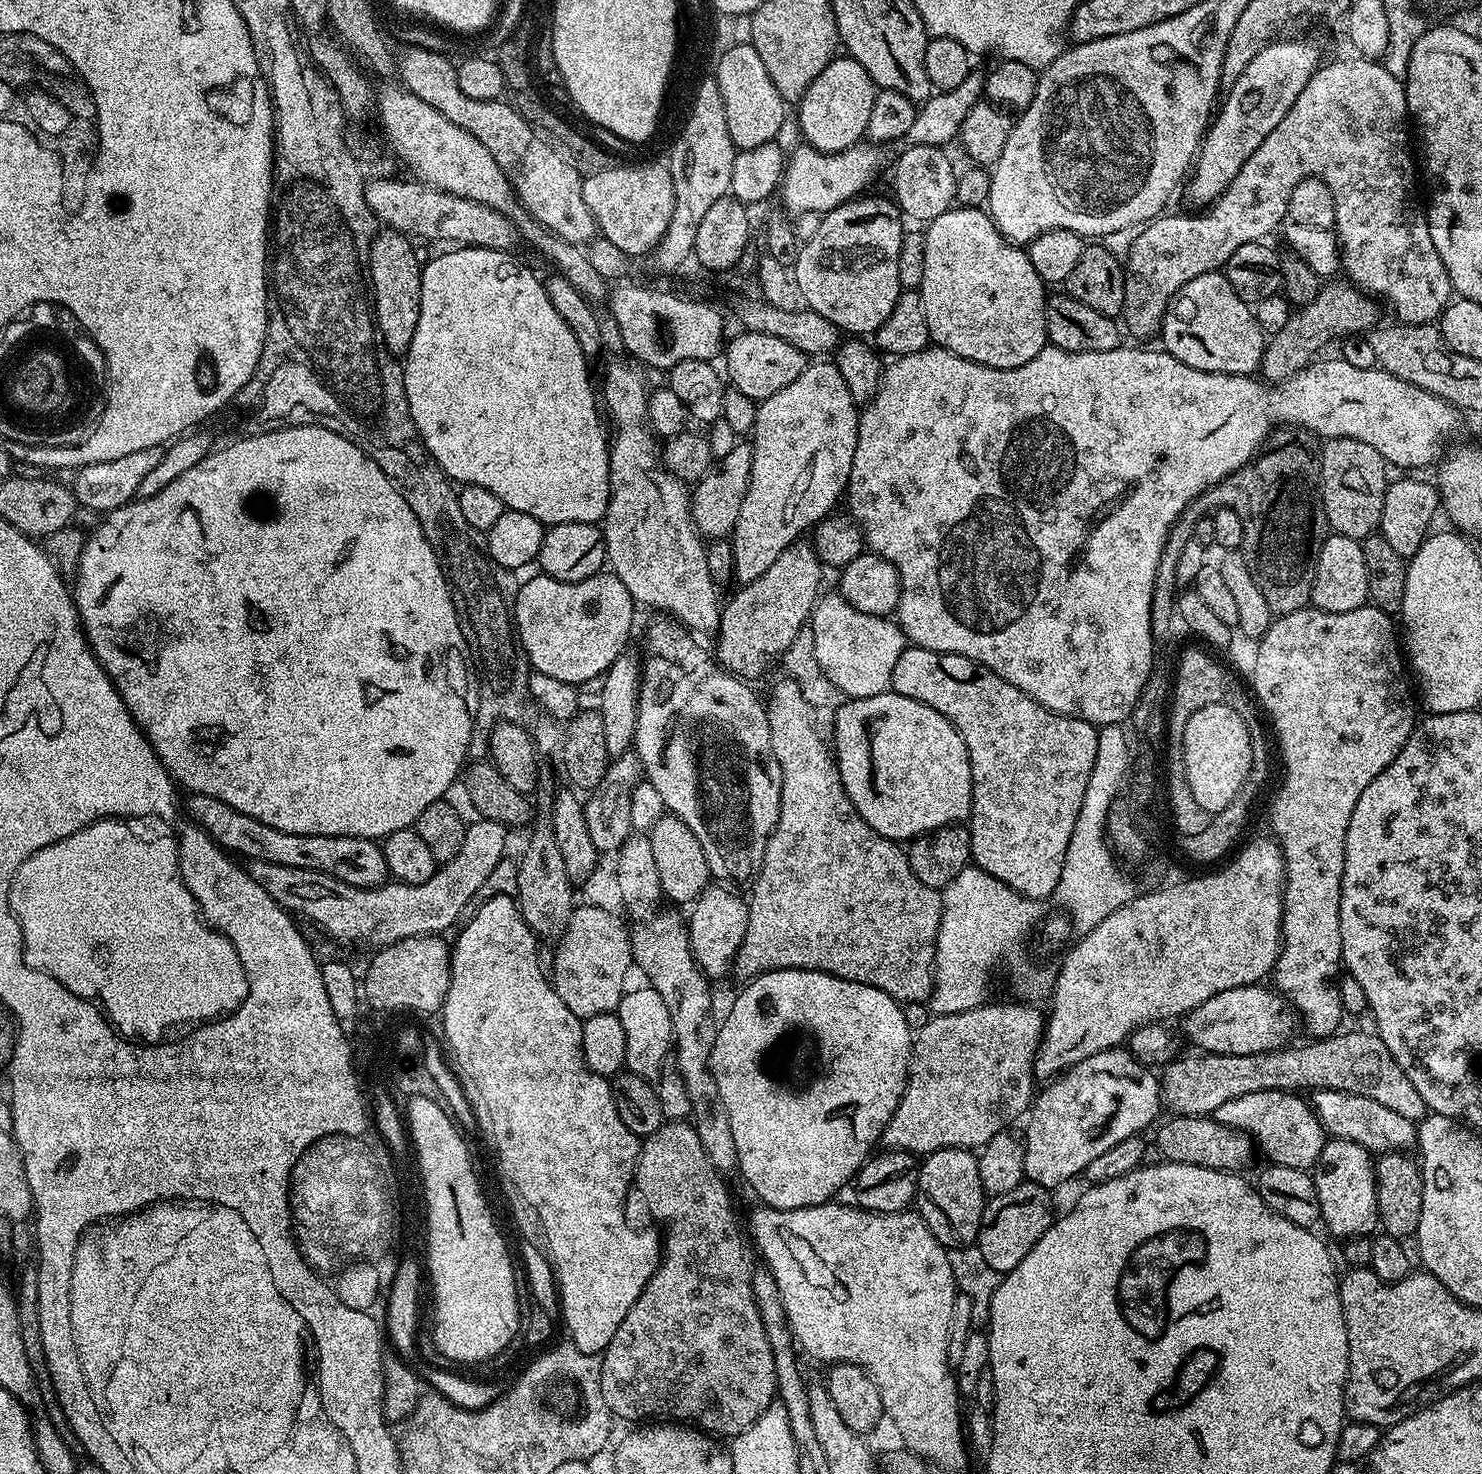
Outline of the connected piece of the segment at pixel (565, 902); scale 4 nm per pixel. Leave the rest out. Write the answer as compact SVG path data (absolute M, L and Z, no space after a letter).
M548 770L541 771L536 783L534 804L538 809L539 815L540 812L544 815L544 820L537 819L535 821L534 827L531 829L531 831L533 830L532 837L529 838L528 845L525 846L524 853L520 856L520 864L518 860L518 867L514 872L514 899L520 906L520 913L524 921L531 926L533 932L540 938L544 938L544 936L559 937L560 933L568 925L568 920L572 916L572 909L574 907L574 901L572 901L574 881L566 870L566 861L562 859L562 850L558 850L558 842L554 838L552 821L548 819L552 815L552 807L554 806L554 798L557 791L558 785L556 785L555 778L548 773Z

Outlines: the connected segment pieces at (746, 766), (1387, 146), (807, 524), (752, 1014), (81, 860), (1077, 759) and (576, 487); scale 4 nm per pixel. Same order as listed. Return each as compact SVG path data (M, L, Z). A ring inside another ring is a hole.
M671 618L656 620L648 628L648 637L644 640L644 648L648 651L648 657L642 660L642 671L638 685L638 722L636 723L636 739L634 751L640 757L643 775L647 783L662 794L662 802L665 809L671 815L677 816L690 830L694 830L694 838L698 838L698 846L702 846L702 854L706 854L708 871L717 881L728 886L736 884L751 885L762 870L762 858L766 858L766 846L774 826L778 822L780 813L780 787L782 786L782 770L774 758L774 750L770 746L770 722L768 721L767 707L758 697L752 693L751 683L745 682L739 675L733 674L727 668L721 666L714 659L713 653L708 652L699 644L697 637L689 629L681 626Z
M1352 58L1356 60L1332 60L1329 62L1321 63L1320 67L1317 68L1315 74L1310 78L1310 82L1306 82L1306 86L1302 86L1302 94L1298 94L1298 98L1294 98L1294 106L1290 106L1290 110L1286 110L1286 118L1282 118L1282 122L1278 122L1278 126L1274 126L1274 130L1270 130L1270 134L1266 134L1266 138L1262 138L1262 142L1258 146L1258 150L1254 150L1254 154L1250 154L1250 158L1246 158L1246 162L1242 166L1242 170L1238 170L1238 174L1234 178L1234 182L1230 182L1230 186L1226 186L1226 190L1218 199L1215 200L1211 206L1205 207L1203 210L1197 211L1200 212L1197 216L1168 216L1169 214L1161 214L1156 217L1155 220L1148 221L1147 224L1143 225L1138 231L1137 237L1134 238L1134 244L1130 248L1129 256L1127 260L1123 261L1124 266L1124 285L1126 286L1126 298L1124 299L1124 311L1122 313L1122 324L1126 329L1127 335L1128 332L1133 336L1133 341L1136 342L1148 342L1148 339L1151 338L1152 335L1159 333L1164 326L1164 315L1166 314L1166 310L1170 306L1170 302L1174 298L1174 294L1178 294L1178 290L1182 290L1182 286L1186 286L1186 282L1190 282L1194 278L1198 278L1202 274L1206 274L1207 272L1214 272L1220 269L1223 269L1224 264L1230 258L1230 254L1234 254L1234 250L1238 250L1238 246L1246 246L1246 242L1254 242L1255 240L1259 240L1261 242L1267 241L1269 239L1268 235L1271 234L1272 231L1275 230L1276 224L1277 228L1280 225L1285 223L1286 217L1288 215L1288 207L1290 206L1290 194L1294 194L1294 186L1298 186L1298 182L1302 182L1303 180L1311 180L1313 178L1317 180L1321 180L1322 182L1326 182L1326 186L1330 186L1330 194L1334 194L1334 210L1336 211L1336 226L1335 233L1342 245L1342 268L1346 273L1348 271L1347 279L1351 281L1351 283L1355 284L1357 288L1362 292L1367 292L1369 296L1375 298L1377 301L1386 303L1392 307L1392 312L1397 321L1401 324L1431 324L1433 322L1439 321L1441 314L1443 314L1445 308L1448 307L1449 304L1452 303L1454 299L1454 293L1452 290L1452 283L1450 282L1450 274L1446 272L1446 266L1442 264L1442 258L1438 258L1438 250L1434 250L1434 241L1430 239L1430 226L1428 225L1428 213L1426 211L1425 205L1422 203L1422 196L1420 200L1420 192L1416 189L1416 168L1418 172L1418 164L1412 161L1412 148L1408 145L1408 128L1410 132L1410 113L1408 111L1408 103L1406 102L1406 94L1404 93L1404 82L1403 79L1398 75L1395 76L1394 73L1391 72L1388 68L1383 68L1383 63L1377 62L1372 58Z
M832 362L809 363L808 367L802 370L802 374L798 374L798 378L794 378L794 382L790 382L790 386L782 386L782 390L778 390L778 394L770 394L770 398L757 403L756 421L750 433L750 443L752 446L750 486L746 490L746 498L742 498L742 510L738 510L738 522L733 526L730 537L730 543L734 550L734 580L737 585L743 586L749 584L750 582L754 582L754 578L766 574L766 570L770 570L770 566L774 566L774 562L782 554L782 550L786 550L792 544L797 543L803 537L800 535L804 531L807 533L809 530L815 529L816 525L835 509L832 507L839 500L841 503L842 497L845 495L848 487L850 466L854 466L854 446L858 446L859 421L860 412L858 411L858 406L854 402L854 398L850 398L850 389L846 386L844 379L842 379L842 374L838 374L835 363Z
M776 968L772 972L763 972L760 976L755 976L753 980L747 981L743 985L744 988L736 996L736 1001L732 1004L732 1009L728 1012L725 1020L719 1021L716 1029L716 1037L714 1038L714 1050L710 1050L710 1070L716 1079L718 1086L718 1094L722 1098L722 1102L726 1106L726 1114L730 1114L730 1130L734 1133L734 1150L736 1151L736 1163L738 1172L744 1175L744 1180L761 1196L763 1203L770 1208L781 1208L782 1210L794 1210L795 1208L809 1208L810 1206L818 1206L819 1204L829 1203L833 1199L832 1196L844 1183L851 1181L859 1172L860 1167L864 1165L865 1160L873 1155L872 1147L877 1143L881 1143L884 1128L890 1122L890 1118L898 1110L900 1100L904 1097L904 1088L908 1084L908 1063L912 1061L912 1038L914 1029L906 1022L906 1014L899 1000L890 998L890 994L886 994L882 990L878 990L874 986L866 986L862 982L850 982L843 980L837 976L832 976L828 972L811 972L805 968Z
M120 818L96 820L93 824L80 828L74 834L70 834L50 846L42 846L42 850L38 850L38 854L26 858L26 862L22 862L22 866L18 866L8 891L8 905L22 930L24 960L32 967L33 972L41 972L54 978L62 986L66 986L66 990L79 996L81 1000L90 1000L99 1006L104 1015L108 1017L108 1023L125 1040L142 1044L159 1044L165 1038L171 1037L173 1035L171 1032L175 1028L184 1028L187 1024L192 1024L191 1026L207 1024L235 1012L242 1006L242 1002L250 991L250 973L245 970L238 950L234 950L234 946L228 941L227 936L222 932L217 932L200 915L200 906L180 873L180 854L177 841L175 839L167 840L164 836L158 837L157 840L143 840L138 833L132 832L132 828L128 824L131 823Z
M915 646L905 647L904 653L900 655L898 662L894 665L891 691L902 694L906 698L914 698L918 702L938 710L938 714L946 717L954 726L954 730L958 730L962 742L966 742L966 750L968 751L970 766L972 767L971 863L975 867L986 870L986 874L998 878L998 882L1004 882L1006 886L1010 886L1018 894L1028 896L1032 900L1047 901L1047 896L1049 899L1058 886L1058 878L1062 874L1062 866L1064 865L1066 846L1070 842L1070 834L1074 830L1074 822L1078 822L1078 810L1082 810L1082 798L1086 798L1086 782L1090 782L1090 774L1094 770L1094 754L1098 754L1097 725L1088 724L1085 720L1079 720L1073 716L1060 716L1058 713L1050 711L1034 698L1027 696L1022 690L1018 690L1018 686L1006 682L998 674L991 672L986 666L975 664L970 658L959 656L958 654L935 652L934 650L926 650Z
M456 246L453 252L444 252L422 268L422 302L418 314L418 326L414 330L412 345L409 346L403 361L406 402L410 406L410 418L426 446L426 450L438 462L448 479L457 485L473 484L486 486L490 494L499 498L507 510L518 510L538 518L545 526L562 522L586 522L595 524L603 521L608 509L608 499L612 493L610 474L608 473L609 437L604 437L604 428L600 425L598 392L592 389L592 380L588 377L590 360L584 356L575 334L547 297L545 281L535 276L524 264L519 264L507 251L498 248L473 248Z

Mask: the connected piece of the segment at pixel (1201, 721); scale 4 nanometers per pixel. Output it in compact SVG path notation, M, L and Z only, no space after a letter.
M1225 704L1205 706L1202 710L1194 710L1186 723L1185 737L1182 738L1185 748L1185 774L1190 791L1202 809L1208 813L1216 813L1233 801L1247 772L1254 768L1252 751L1254 745L1248 727L1243 718Z

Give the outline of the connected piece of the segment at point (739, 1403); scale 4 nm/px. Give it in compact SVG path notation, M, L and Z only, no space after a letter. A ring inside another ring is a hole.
M683 1120L665 1122L654 1134L643 1137L640 1154L636 1157L634 1173L634 1192L644 1199L648 1212L664 1224L662 1231L662 1251L660 1264L654 1270L650 1282L642 1290L642 1294L630 1306L626 1318L622 1318L622 1326L614 1330L614 1338L605 1346L598 1360L598 1387L604 1407L613 1417L621 1416L624 1420L640 1420L636 1422L679 1422L693 1428L699 1428L713 1437L728 1436L735 1438L742 1434L759 1416L777 1399L776 1379L774 1378L774 1356L754 1302L752 1290L753 1269L748 1268L748 1260L744 1257L744 1240L740 1237L740 1228L735 1224L736 1216L732 1213L732 1200L728 1197L728 1188L724 1185L721 1173L708 1160L706 1150L702 1150L702 1142L698 1138L695 1127Z

